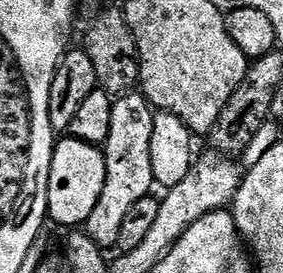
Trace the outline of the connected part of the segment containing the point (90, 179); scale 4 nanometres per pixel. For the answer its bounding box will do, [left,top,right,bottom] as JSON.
[47,136,105,228]

